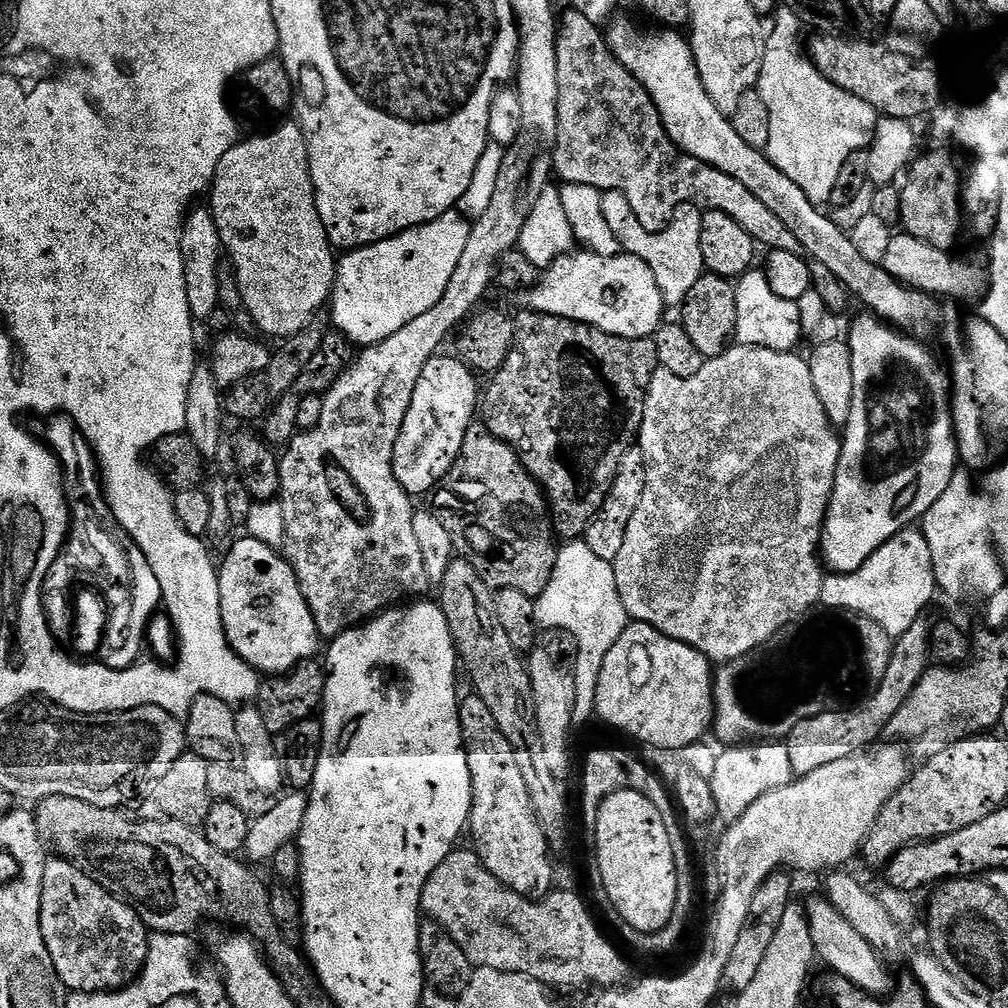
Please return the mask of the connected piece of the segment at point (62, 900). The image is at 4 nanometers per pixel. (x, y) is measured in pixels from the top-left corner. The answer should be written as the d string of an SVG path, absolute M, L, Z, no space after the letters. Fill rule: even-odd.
M52 858L45 863L44 877L42 878L40 890L40 933L42 934L44 945L48 951L51 971L59 983L61 980L61 982L69 988L67 990L69 993L87 992L91 994L94 992L118 992L120 989L128 987L128 985L139 976L140 971L144 969L146 954L148 953L150 930L140 921L140 912L133 908L132 905L125 904L124 901L119 900L118 897L109 894L101 884L94 883L82 869L77 868L75 864L72 864L68 860Z

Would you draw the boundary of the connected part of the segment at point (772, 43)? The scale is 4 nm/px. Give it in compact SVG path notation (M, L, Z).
M792 24L778 25L762 48L760 76L756 80L755 91L768 112L766 157L781 176L792 180L797 187L805 190L829 190L842 176L844 163L855 152L863 153L868 148L876 129L878 114L866 102L856 99L841 88L835 88L825 76L816 71L811 59L805 53L804 56L800 53L800 48L796 45L797 25Z

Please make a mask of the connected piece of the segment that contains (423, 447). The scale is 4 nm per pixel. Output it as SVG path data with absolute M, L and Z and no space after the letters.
M444 355L433 356L422 370L418 384L414 386L410 406L406 410L406 416L392 450L392 477L412 498L417 498L416 496L422 495L423 492L431 493L443 481L444 475L452 468L452 464L460 453L462 442L466 438L469 428L473 427L472 415L475 412L477 415L478 412L477 377L472 369L466 367L458 358Z

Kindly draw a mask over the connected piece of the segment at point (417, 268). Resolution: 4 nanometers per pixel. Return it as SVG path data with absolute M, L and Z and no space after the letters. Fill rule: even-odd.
M453 210L428 224L408 228L389 240L345 251L336 266L336 284L330 297L330 320L335 331L353 345L367 346L390 338L390 334L398 334L398 330L414 322L418 314L426 314L426 310L446 294L446 285L454 274L454 266L458 266L458 258L462 258L462 249L466 246L466 238L470 238L471 229L472 224L459 211Z

